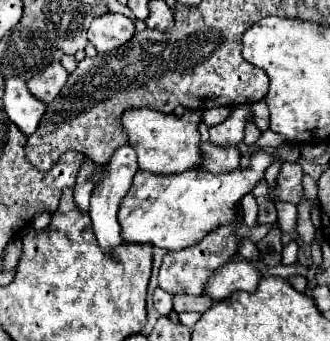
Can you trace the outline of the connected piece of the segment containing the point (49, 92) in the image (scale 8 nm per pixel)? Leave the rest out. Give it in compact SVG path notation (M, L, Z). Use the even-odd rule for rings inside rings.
M57 61L57 63L51 63L49 67L45 67L45 71L39 71L37 75L33 75L27 81L27 87L37 99L41 99L43 103L51 103L59 95L61 87L65 85L67 75L69 73Z

